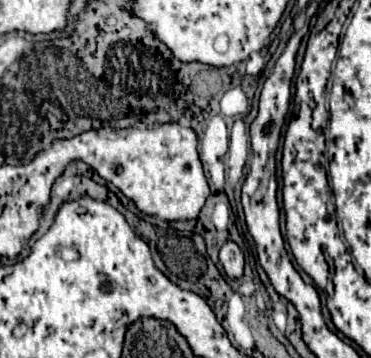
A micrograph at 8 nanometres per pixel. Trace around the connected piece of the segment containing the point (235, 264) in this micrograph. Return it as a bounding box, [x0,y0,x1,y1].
[219,241,244,278]

